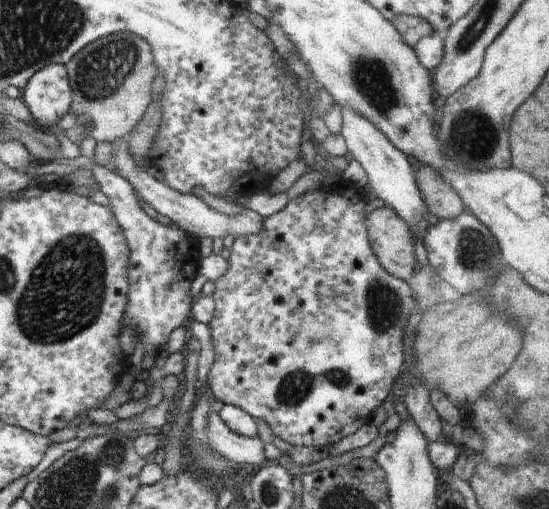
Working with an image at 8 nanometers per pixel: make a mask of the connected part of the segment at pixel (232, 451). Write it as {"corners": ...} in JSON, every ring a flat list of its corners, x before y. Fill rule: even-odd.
{"corners":[[214,411,209,416,209,443,235,465,249,465,253,471,267,460,260,437,250,438,232,432]]}

